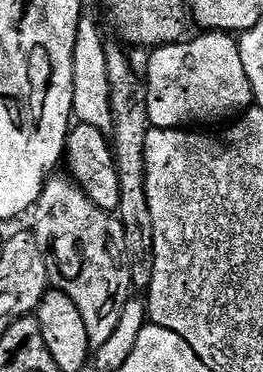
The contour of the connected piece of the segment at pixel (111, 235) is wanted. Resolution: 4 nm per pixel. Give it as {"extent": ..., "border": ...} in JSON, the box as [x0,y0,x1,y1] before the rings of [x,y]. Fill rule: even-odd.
{"extent":[33,176,133,350],"border":[[[52,176],[48,180],[39,197],[39,204],[33,210],[33,232],[45,259],[50,284],[77,303],[77,311],[81,311],[81,319],[85,322],[85,335],[89,335],[92,350],[96,350],[101,348],[103,339],[113,335],[121,320],[121,311],[125,311],[125,303],[133,297],[129,259],[125,255],[125,231],[115,213],[107,213],[97,207],[97,203],[93,203],[93,199],[85,195],[85,191],[70,176],[59,176]]]}

